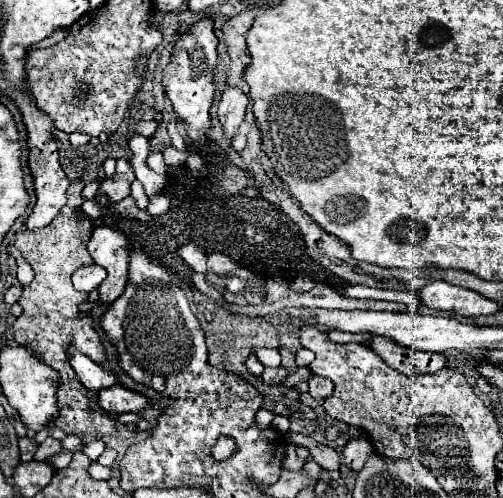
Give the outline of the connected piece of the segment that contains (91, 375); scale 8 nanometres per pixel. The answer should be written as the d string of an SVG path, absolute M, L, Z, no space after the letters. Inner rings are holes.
M67 347L67 359L69 359L69 365L73 367L77 379L87 389L99 391L99 389L105 389L105 387L117 383L117 379L115 379L113 373L105 371L101 365L97 365L95 361L91 361L87 355L79 353L75 347Z

